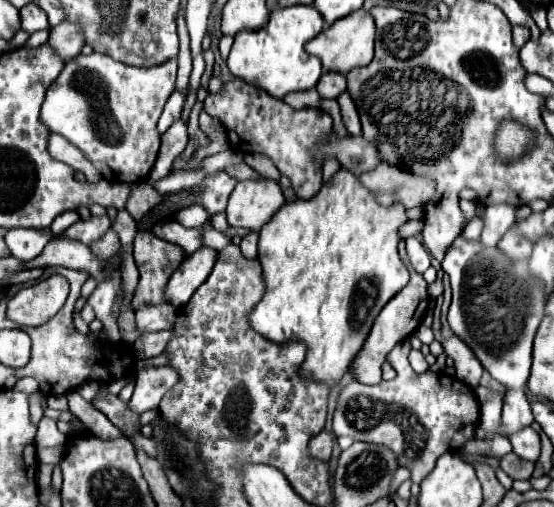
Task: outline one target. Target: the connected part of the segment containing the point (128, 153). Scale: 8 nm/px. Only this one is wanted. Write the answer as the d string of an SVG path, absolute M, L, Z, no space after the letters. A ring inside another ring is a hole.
M93 52L91 56L75 56L65 64L57 80L49 86L45 102L41 106L41 122L51 132L61 134L73 146L77 146L107 182L137 184L149 176L157 160L161 144L161 134L157 132L157 120L163 112L167 98L175 90L175 80L177 80L177 60L169 60L153 68L135 68L115 62L111 56L99 52Z

